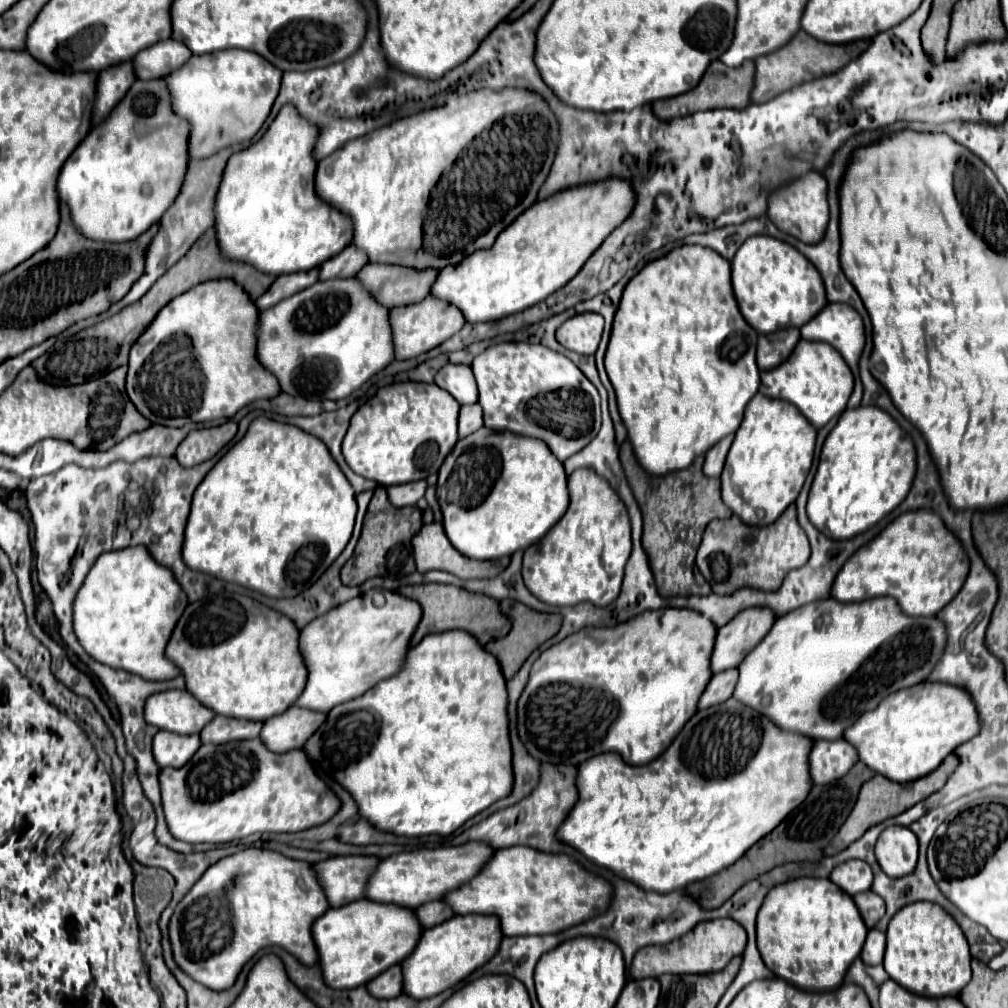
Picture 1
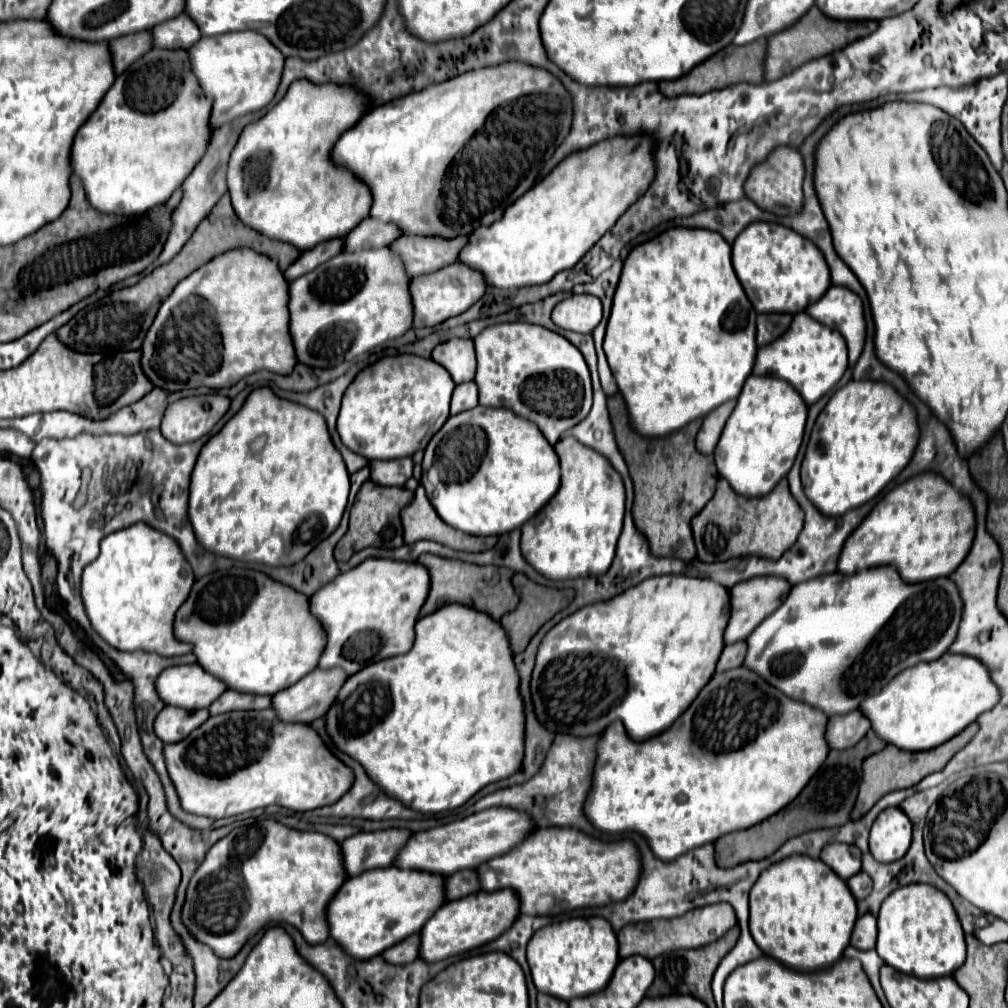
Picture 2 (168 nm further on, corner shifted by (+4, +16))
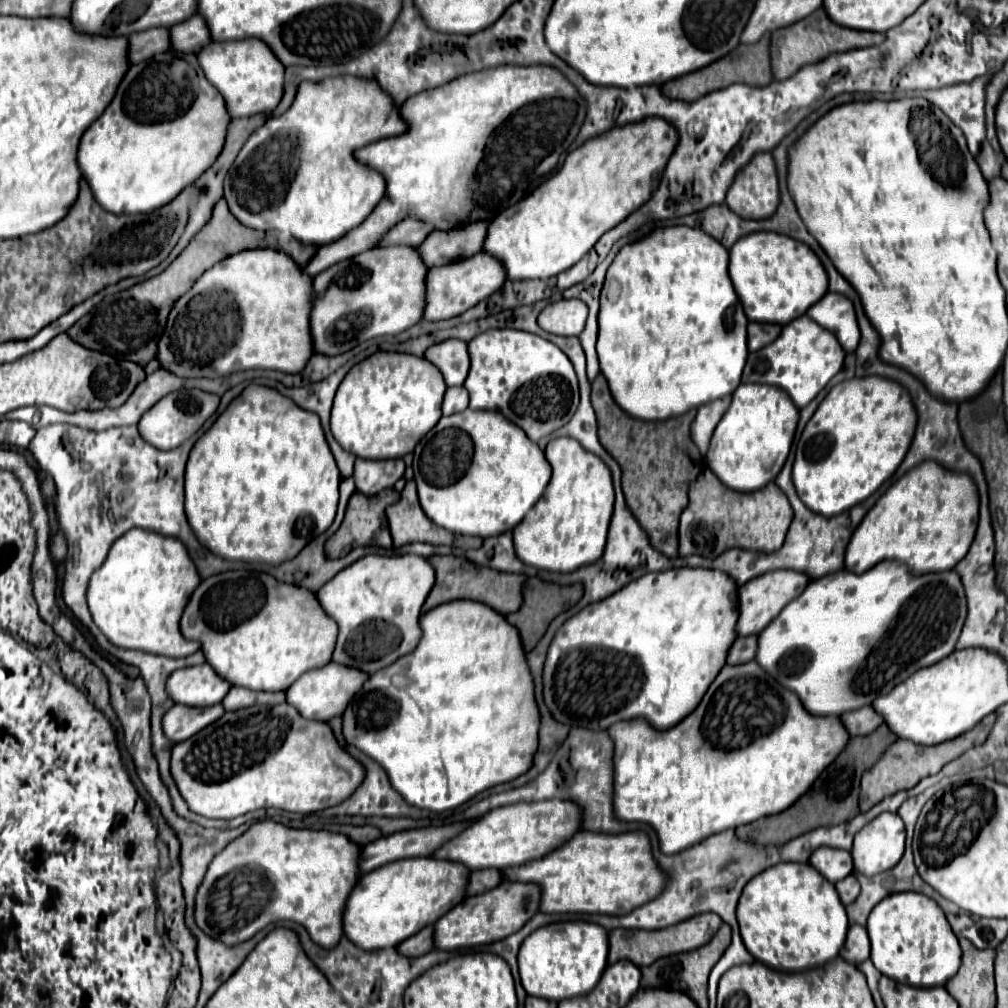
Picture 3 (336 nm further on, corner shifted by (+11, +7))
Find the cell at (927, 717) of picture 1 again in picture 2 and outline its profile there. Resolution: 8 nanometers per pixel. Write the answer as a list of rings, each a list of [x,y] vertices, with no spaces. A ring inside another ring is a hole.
[[[946,652],[934,662],[920,662],[894,676],[886,688],[860,704],[860,712],[886,744],[908,752],[924,752],[962,732],[982,712],[994,708],[998,700],[998,688],[980,660]]]

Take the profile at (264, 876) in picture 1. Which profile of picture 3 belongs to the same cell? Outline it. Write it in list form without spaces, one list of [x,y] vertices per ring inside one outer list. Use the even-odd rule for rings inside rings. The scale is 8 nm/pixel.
[[[271,819],[253,823],[241,837],[231,841],[209,865],[195,901],[197,925],[227,945],[251,939],[257,931],[275,921],[297,921],[305,925],[311,939],[321,947],[335,947],[343,937],[343,911],[353,885],[359,881],[359,845],[341,833],[291,829]]]

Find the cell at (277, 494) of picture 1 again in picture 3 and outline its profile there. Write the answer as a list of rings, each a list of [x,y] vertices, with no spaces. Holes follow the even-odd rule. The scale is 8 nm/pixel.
[[[247,385],[215,423],[197,439],[185,471],[185,513],[201,545],[231,561],[279,565],[293,559],[335,519],[339,469],[325,441],[319,417],[303,411],[289,397],[263,385]]]

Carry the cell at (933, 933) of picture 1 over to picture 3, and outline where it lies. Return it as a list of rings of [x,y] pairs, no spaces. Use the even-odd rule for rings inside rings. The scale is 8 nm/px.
[[[903,891],[895,893],[891,897],[885,897],[875,905],[875,909],[869,915],[867,931],[871,939],[871,961],[873,965],[887,977],[895,981],[907,981],[913,987],[943,987],[959,969],[961,965],[961,947],[955,937],[955,933],[949,927],[949,921],[945,919],[945,913],[941,907],[929,899],[923,893]]]

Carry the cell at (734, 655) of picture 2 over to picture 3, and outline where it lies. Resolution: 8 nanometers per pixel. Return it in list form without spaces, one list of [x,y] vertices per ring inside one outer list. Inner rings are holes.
[[[751,635],[751,637],[737,637],[731,651],[729,651],[729,657],[727,657],[727,663],[729,665],[739,665],[739,663],[747,663],[751,659],[755,659],[755,649],[757,649],[757,635]]]

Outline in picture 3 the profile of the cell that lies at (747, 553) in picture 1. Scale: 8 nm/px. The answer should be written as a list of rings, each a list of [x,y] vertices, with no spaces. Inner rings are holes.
[[[705,467],[699,477],[689,483],[689,505],[681,513],[679,525],[679,555],[717,557],[733,547],[771,553],[783,545],[791,521],[793,509],[775,483],[751,493],[739,493],[727,489],[715,473]]]

